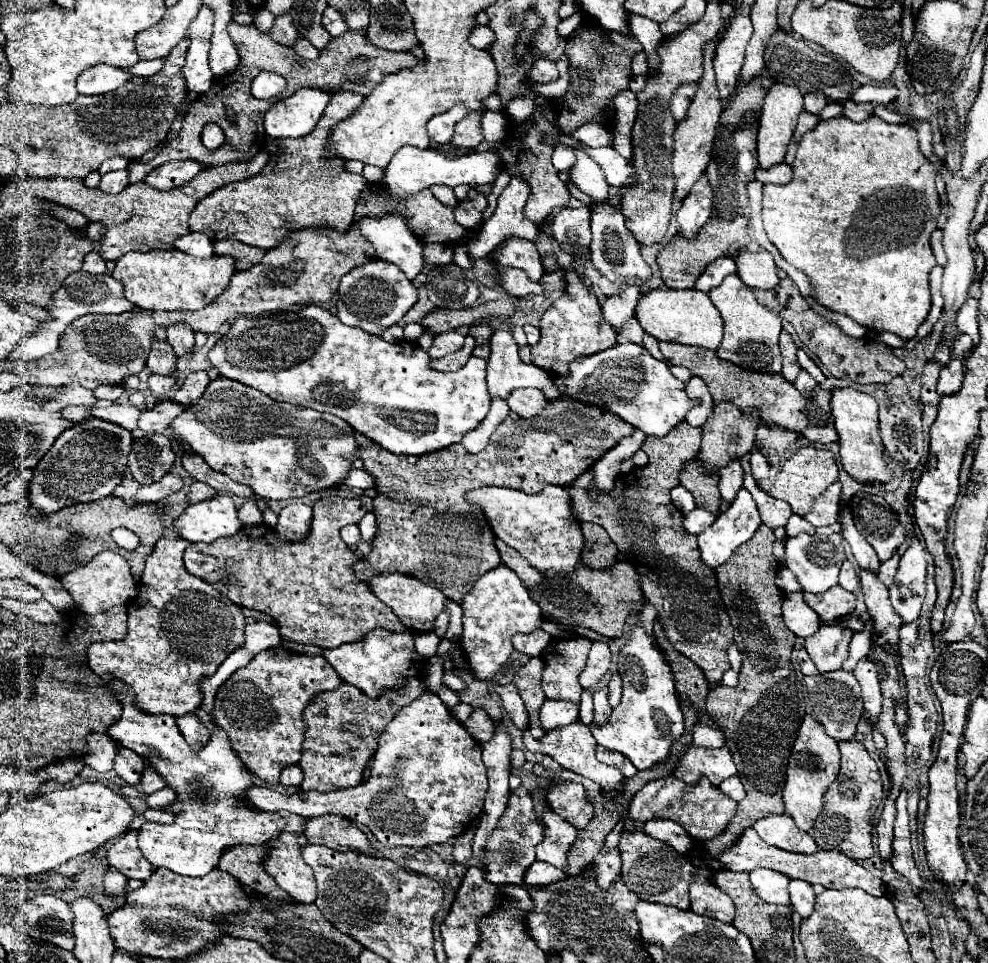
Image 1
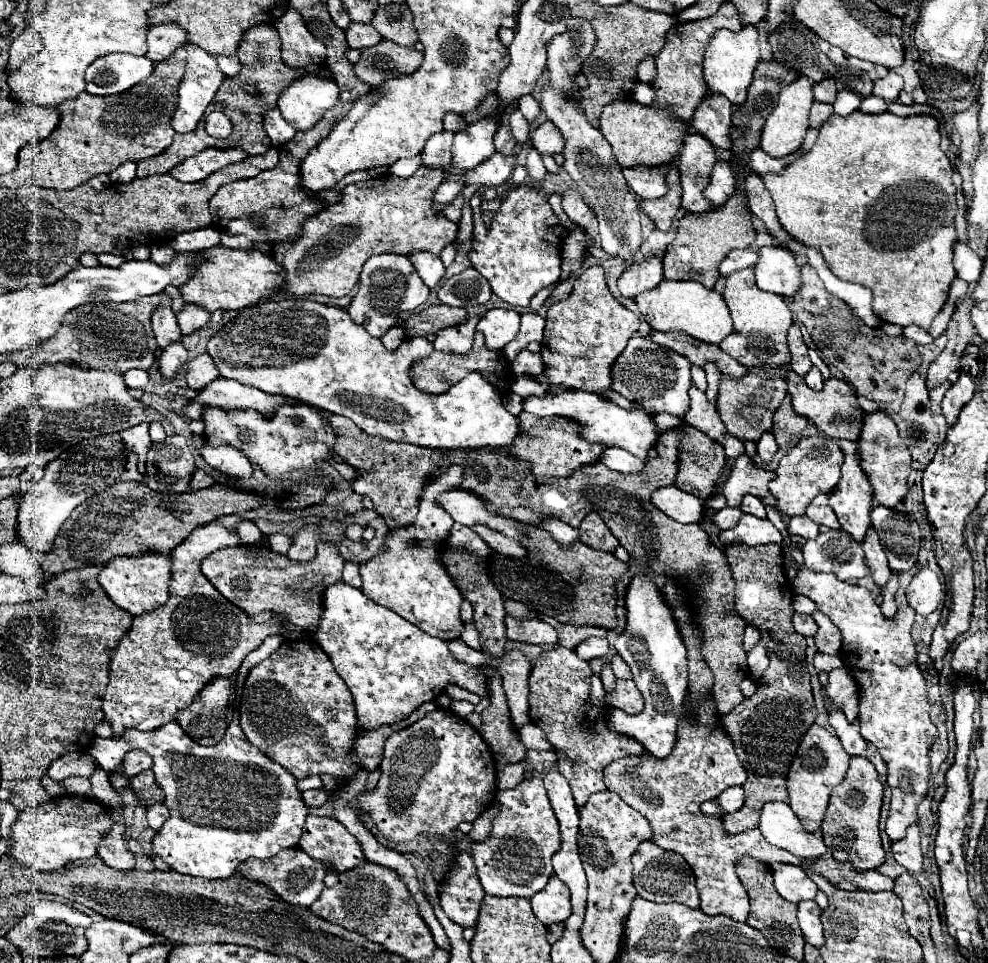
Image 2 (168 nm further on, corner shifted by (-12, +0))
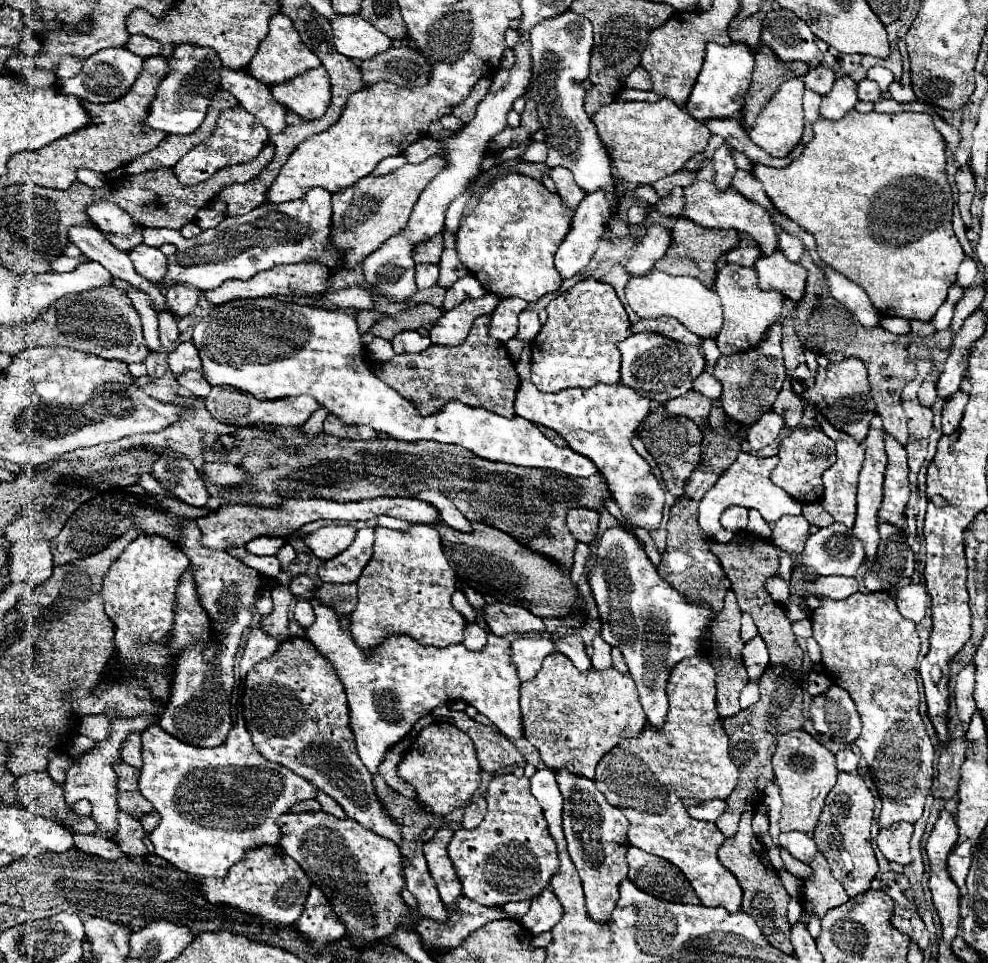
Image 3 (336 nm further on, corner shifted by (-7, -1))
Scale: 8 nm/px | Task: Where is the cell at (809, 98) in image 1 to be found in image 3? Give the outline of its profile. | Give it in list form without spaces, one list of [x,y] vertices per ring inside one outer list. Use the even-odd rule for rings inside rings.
[[[819,65],[819,67],[809,69],[809,73],[803,77],[803,81],[805,81],[807,89],[811,89],[819,95],[825,95],[825,93],[829,93],[829,89],[835,83],[835,73],[829,67]]]

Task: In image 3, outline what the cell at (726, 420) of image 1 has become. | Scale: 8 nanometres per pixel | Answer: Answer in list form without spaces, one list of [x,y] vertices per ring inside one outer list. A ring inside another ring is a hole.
[[[775,323],[769,329],[767,339],[759,347],[731,357],[721,355],[713,369],[713,377],[723,385],[721,407],[731,421],[737,421],[743,427],[749,427],[765,411],[771,411],[773,401],[777,399],[777,393],[781,391],[781,385],[787,377],[785,365],[783,365],[783,351],[781,351],[781,323]]]

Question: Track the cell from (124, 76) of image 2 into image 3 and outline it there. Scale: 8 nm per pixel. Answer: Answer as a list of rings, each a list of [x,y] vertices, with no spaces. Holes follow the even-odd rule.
[[[101,49],[83,63],[79,75],[75,75],[73,79],[57,81],[57,89],[75,95],[79,99],[87,99],[91,103],[111,103],[129,91],[129,87],[137,81],[141,69],[143,69],[143,59],[127,49]]]

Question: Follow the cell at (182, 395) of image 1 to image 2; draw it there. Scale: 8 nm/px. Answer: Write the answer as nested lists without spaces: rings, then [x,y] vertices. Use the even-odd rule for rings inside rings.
[[[198,354],[186,364],[186,384],[192,390],[202,390],[206,384],[218,378],[218,370],[208,354]]]

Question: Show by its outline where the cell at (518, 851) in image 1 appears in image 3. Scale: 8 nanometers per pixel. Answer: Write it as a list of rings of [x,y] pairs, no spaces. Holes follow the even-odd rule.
[[[513,773],[495,775],[487,791],[483,793],[483,797],[487,799],[489,807],[487,807],[487,813],[481,825],[471,831],[459,829],[449,843],[449,857],[461,879],[465,897],[469,897],[475,903],[487,905],[487,907],[497,907],[509,901],[525,901],[525,899],[537,897],[549,885],[551,875],[557,873],[559,857],[557,857],[555,841],[547,831],[541,805],[531,795],[529,777],[515,777]]]

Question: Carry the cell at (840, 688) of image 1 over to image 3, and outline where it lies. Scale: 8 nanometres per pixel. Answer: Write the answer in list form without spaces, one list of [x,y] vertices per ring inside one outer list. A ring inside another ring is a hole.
[[[845,747],[841,751],[837,751],[837,769],[839,771],[849,771],[853,773],[857,769],[857,763],[859,763],[859,755],[851,749],[851,747]]]

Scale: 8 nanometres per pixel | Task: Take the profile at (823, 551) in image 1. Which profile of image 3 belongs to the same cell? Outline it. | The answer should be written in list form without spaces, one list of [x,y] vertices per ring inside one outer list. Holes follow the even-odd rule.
[[[833,523],[809,535],[801,553],[801,563],[821,575],[855,577],[863,559],[865,551],[861,541],[841,523]]]

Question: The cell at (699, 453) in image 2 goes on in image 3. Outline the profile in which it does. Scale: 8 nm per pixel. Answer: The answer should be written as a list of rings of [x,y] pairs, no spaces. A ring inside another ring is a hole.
[[[659,403],[659,405],[653,405],[645,425],[641,425],[639,437],[643,439],[653,459],[657,461],[657,467],[661,471],[661,479],[667,491],[673,493],[675,497],[681,497],[681,493],[685,493],[685,481],[697,469],[697,463],[701,463],[701,445],[703,445],[701,427],[687,417],[669,415],[665,407]]]

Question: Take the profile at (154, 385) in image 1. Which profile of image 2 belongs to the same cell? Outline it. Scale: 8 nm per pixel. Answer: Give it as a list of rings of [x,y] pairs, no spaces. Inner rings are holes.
[[[172,342],[164,348],[162,352],[162,360],[160,360],[160,372],[164,376],[164,380],[170,380],[178,370],[184,368],[188,360],[188,352],[182,346],[182,342]]]

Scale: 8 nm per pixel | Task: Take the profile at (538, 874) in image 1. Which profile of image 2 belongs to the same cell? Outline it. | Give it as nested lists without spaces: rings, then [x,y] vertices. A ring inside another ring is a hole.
[[[552,876],[550,884],[546,884],[546,888],[538,892],[538,896],[532,896],[532,912],[544,926],[564,922],[572,914],[570,890],[566,888],[566,884]]]

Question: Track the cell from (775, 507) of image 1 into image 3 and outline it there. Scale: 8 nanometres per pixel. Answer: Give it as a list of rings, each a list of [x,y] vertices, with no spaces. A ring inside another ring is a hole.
[[[881,591],[881,593],[853,593],[853,597],[847,597],[845,601],[833,601],[831,597],[819,597],[821,607],[817,607],[813,625],[813,637],[821,647],[823,659],[821,663],[827,667],[825,671],[833,679],[835,685],[849,691],[851,699],[857,705],[857,711],[861,715],[861,735],[855,739],[855,747],[865,757],[873,781],[877,785],[883,809],[879,815],[879,829],[889,829],[893,823],[905,821],[915,823],[923,815],[925,797],[931,791],[933,783],[933,743],[927,735],[927,727],[921,719],[919,711],[920,699],[917,678],[919,676],[919,647],[921,639],[915,633],[915,623],[901,617],[897,613],[895,599]]]

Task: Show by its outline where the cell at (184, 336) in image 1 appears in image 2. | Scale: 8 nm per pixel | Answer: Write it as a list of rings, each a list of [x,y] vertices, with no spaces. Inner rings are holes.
[[[186,304],[178,312],[178,326],[180,326],[182,334],[190,334],[190,332],[202,328],[208,320],[210,320],[210,312],[196,304]]]

